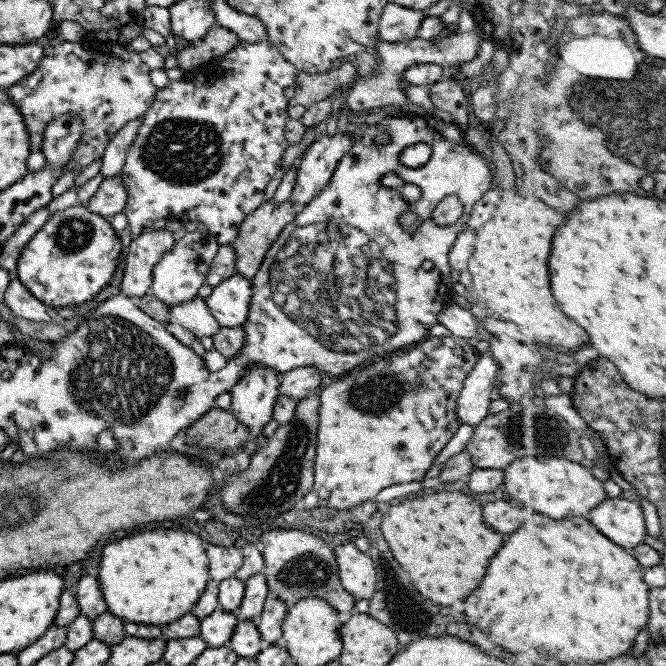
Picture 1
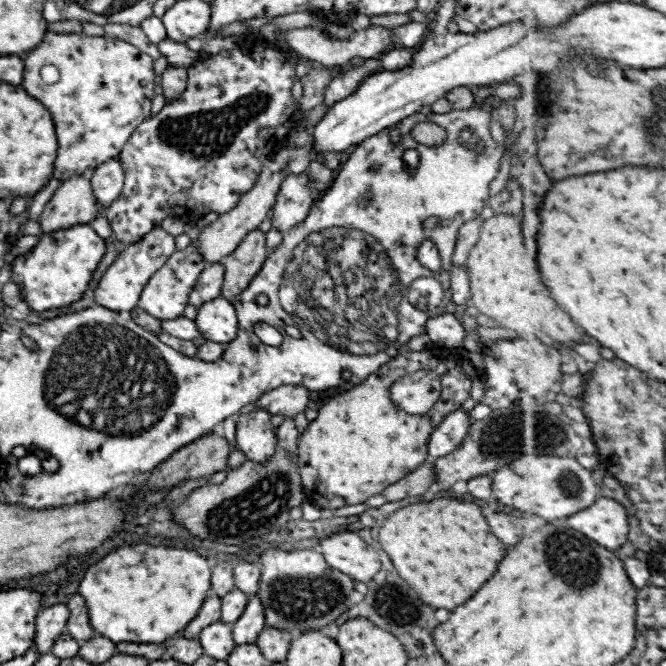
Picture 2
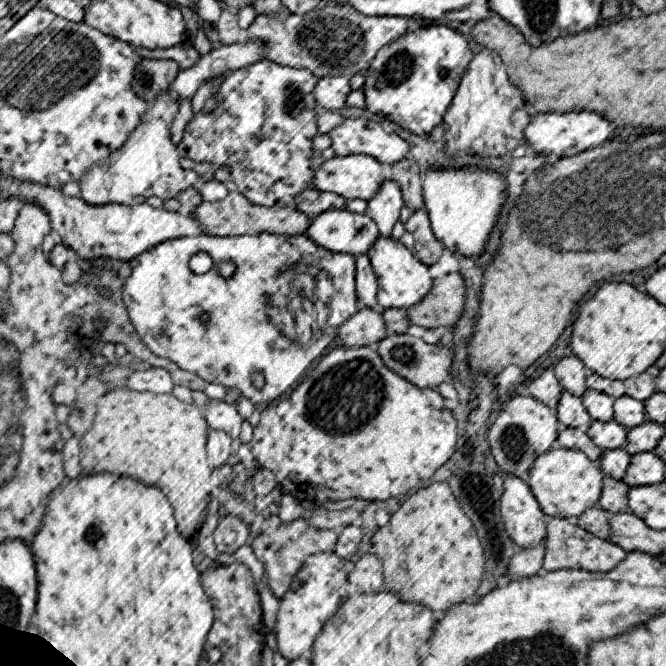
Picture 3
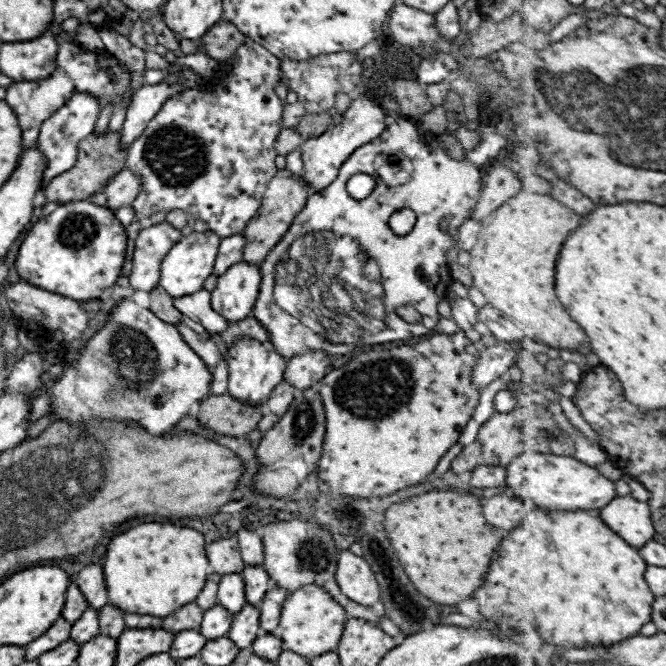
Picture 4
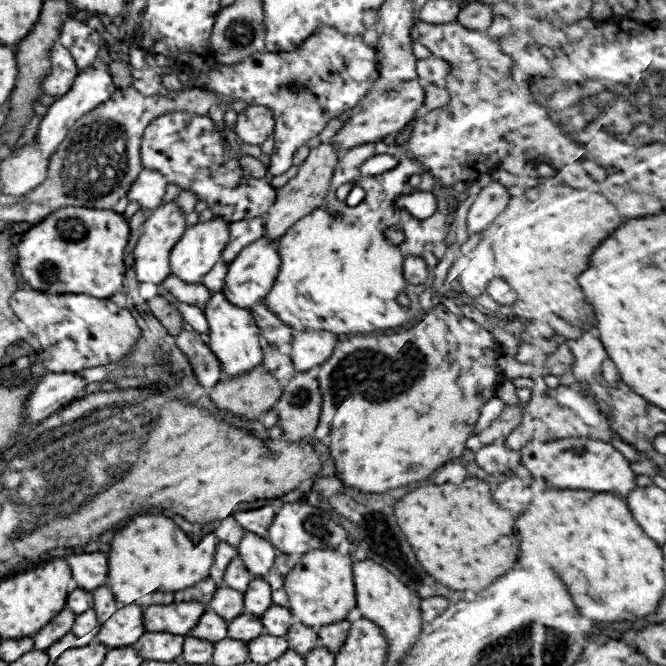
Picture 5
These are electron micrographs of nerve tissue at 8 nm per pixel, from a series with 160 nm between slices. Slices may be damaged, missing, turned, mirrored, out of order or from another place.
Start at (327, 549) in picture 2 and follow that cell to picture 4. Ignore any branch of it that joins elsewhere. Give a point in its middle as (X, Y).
(353, 575)

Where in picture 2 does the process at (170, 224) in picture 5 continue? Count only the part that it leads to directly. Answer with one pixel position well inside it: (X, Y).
(121, 285)

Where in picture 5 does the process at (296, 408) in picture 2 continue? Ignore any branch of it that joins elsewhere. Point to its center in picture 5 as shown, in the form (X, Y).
(308, 350)

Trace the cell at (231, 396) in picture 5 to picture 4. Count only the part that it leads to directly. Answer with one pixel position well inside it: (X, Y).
(223, 414)

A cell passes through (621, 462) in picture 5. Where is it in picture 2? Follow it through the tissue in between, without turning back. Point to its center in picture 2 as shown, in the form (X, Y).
(533, 484)

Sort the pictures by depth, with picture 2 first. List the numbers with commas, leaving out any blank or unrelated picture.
2, 1, 4, 3, 5

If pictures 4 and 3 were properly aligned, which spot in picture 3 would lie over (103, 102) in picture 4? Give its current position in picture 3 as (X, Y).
(286, 10)

